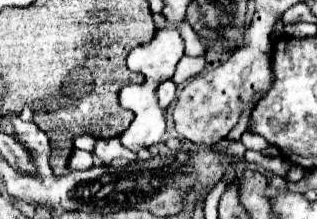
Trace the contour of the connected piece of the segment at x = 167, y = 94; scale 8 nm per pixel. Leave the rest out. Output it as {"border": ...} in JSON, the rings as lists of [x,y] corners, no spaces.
{"border":[[[172,79],[164,81],[164,83],[158,87],[157,95],[159,98],[160,107],[162,107],[162,109],[166,109],[166,107],[172,103],[175,98],[175,93],[176,85],[174,85],[174,81],[172,81]]]}

